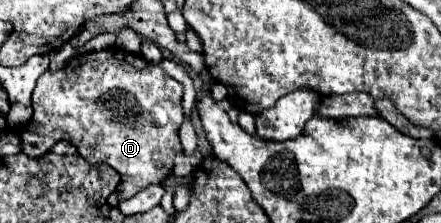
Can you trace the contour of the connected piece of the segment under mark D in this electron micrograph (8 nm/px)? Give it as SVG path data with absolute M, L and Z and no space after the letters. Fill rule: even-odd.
M117 46L101 52L77 54L59 72L45 72L33 90L33 118L21 132L21 148L29 158L41 158L59 140L69 140L91 164L109 164L121 174L119 200L127 200L149 184L163 184L173 174L173 160L181 154L179 126L183 124L179 84L139 54L125 54ZM163 106L165 122L153 120L153 108Z

